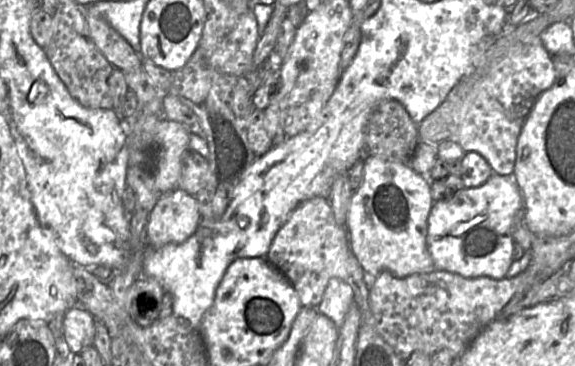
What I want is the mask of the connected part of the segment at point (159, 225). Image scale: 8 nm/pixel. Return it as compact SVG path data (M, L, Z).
M179 188L164 193L149 213L149 247L159 248L186 241L194 234L200 220L198 203L194 196Z

